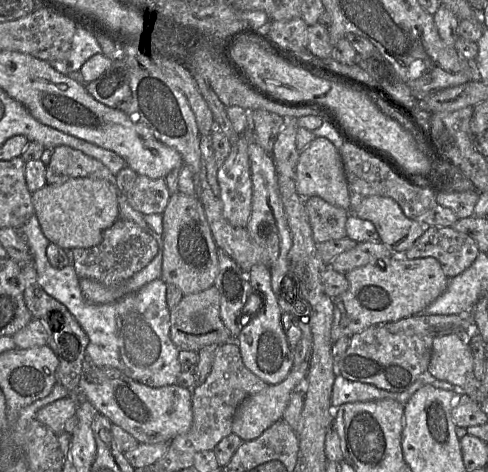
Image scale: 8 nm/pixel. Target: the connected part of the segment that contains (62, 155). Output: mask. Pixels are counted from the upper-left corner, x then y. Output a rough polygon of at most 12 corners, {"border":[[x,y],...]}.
{"border":[[68,146],[52,149],[46,184],[79,177],[115,183],[100,161]]}

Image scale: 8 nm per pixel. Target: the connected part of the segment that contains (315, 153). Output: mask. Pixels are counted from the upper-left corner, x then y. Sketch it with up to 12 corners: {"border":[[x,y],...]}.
{"border":[[316,137],[295,168],[301,198],[350,210],[339,150]]}

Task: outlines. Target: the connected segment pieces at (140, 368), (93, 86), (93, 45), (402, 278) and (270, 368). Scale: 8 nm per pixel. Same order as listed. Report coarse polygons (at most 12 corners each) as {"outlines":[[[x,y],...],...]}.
{"outlines":[[[37,217],[16,229],[37,282],[89,337],[86,354],[149,387],[176,384],[162,277],[89,303],[53,267]],[[122,60],[85,86],[98,102],[122,111],[131,99]],[[76,27],[65,57],[49,63],[60,73],[79,71],[102,53],[96,36]],[[433,257],[346,273],[332,343],[423,313],[448,286]],[[256,264],[250,284],[262,299],[237,337],[247,369],[268,385],[286,379],[293,354],[272,290]]]}

